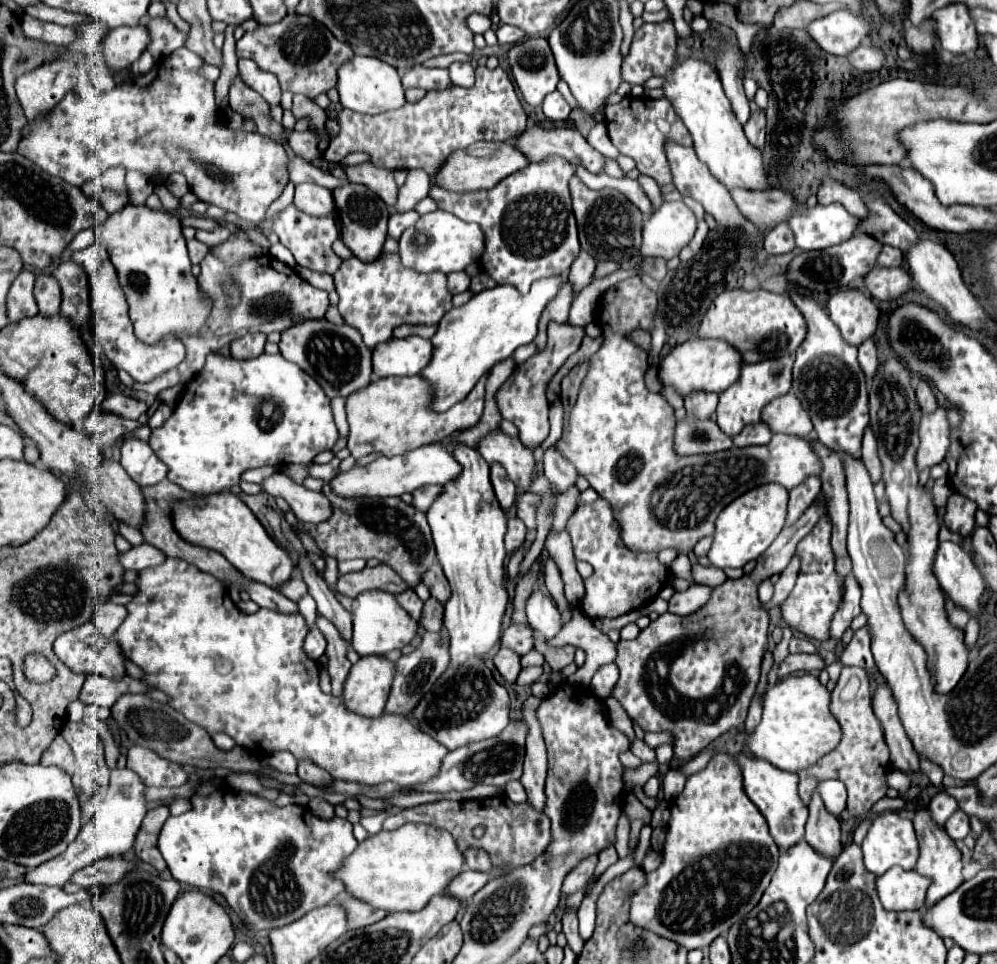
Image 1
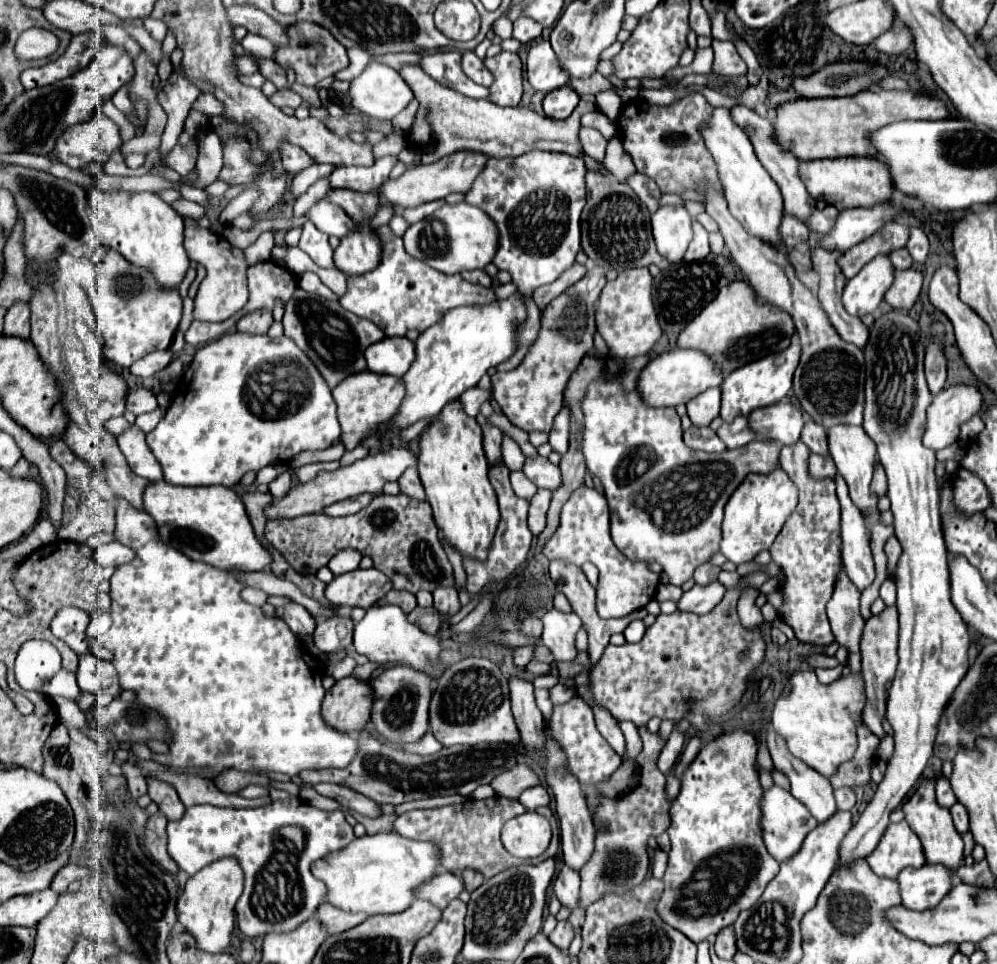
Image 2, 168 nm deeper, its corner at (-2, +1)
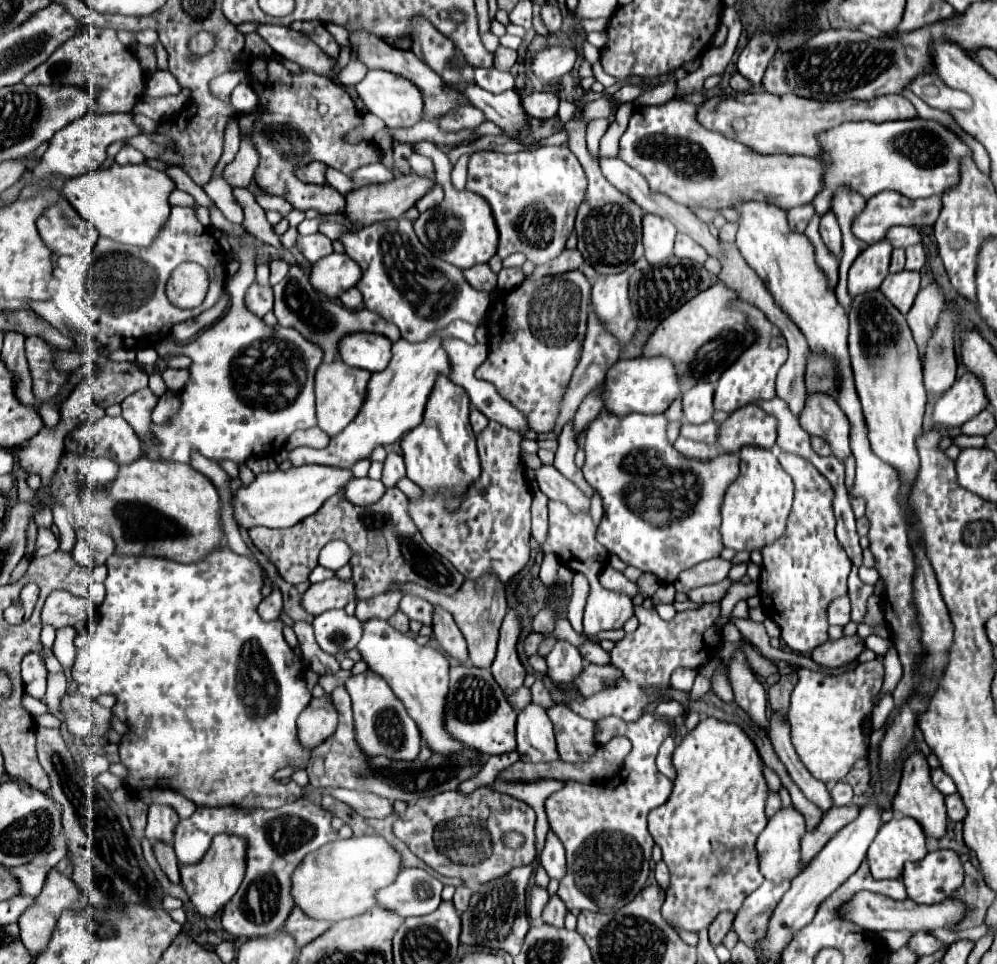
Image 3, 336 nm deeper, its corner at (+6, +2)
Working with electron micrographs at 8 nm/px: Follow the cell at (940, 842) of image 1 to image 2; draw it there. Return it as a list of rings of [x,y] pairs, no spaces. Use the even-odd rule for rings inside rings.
[[[925,778],[919,784],[915,794],[903,804],[903,812],[905,812],[905,820],[911,824],[911,828],[921,838],[927,862],[931,862],[931,864],[939,862],[939,864],[945,864],[951,870],[957,870],[959,860],[963,858],[963,840],[953,826],[949,810],[939,806],[937,800],[935,800],[935,780],[933,778]]]

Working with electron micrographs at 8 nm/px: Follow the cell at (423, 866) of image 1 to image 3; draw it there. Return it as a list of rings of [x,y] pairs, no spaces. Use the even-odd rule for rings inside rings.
[[[379,835],[337,839],[307,855],[293,873],[293,899],[313,919],[341,921],[377,907],[375,891],[381,891],[403,869],[401,853]]]

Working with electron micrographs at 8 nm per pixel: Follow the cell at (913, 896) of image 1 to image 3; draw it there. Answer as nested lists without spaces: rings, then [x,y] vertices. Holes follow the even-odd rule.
[[[937,849],[927,853],[919,863],[907,863],[901,879],[909,899],[935,905],[963,883],[963,865],[955,851]]]

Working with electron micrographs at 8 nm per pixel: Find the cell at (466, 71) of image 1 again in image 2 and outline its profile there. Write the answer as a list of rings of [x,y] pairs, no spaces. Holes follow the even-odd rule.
[[[463,52],[463,72],[481,86],[493,84],[493,74],[487,70],[483,60],[475,52]]]

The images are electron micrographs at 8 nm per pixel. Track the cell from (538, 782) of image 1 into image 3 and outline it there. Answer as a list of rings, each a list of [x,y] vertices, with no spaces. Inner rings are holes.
[[[509,611],[507,617],[503,619],[497,655],[491,665],[491,673],[493,673],[495,681],[507,693],[515,693],[519,687],[523,687],[523,679],[525,679],[525,669],[523,669],[523,665],[517,657],[517,649],[515,649],[519,631],[521,631],[521,625],[517,619],[517,613]]]

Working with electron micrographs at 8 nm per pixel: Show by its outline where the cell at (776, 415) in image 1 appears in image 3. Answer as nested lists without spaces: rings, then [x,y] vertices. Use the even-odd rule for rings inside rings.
[[[757,405],[741,407],[719,425],[719,445],[723,451],[737,453],[741,447],[771,449],[777,441],[775,415],[763,413]]]

